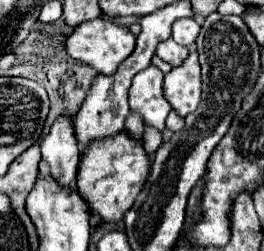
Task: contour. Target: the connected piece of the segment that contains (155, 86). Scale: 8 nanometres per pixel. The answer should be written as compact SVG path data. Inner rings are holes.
M150 65L144 71L136 73L130 85L130 111L142 115L144 125L164 131L164 121L170 113L170 105L162 95L164 73Z

